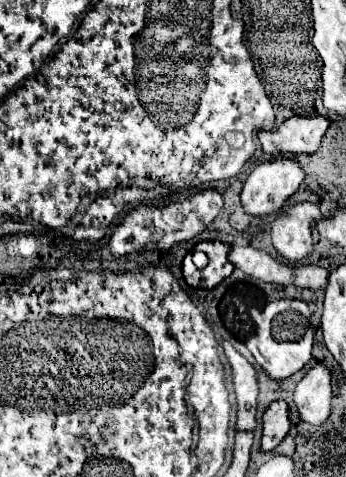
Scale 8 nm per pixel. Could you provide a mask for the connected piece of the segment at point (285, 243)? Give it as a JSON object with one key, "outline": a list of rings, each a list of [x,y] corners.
{"outline":[[[300,202],[272,220],[272,244],[286,260],[302,260],[312,252],[310,230],[322,214],[316,204]]]}

